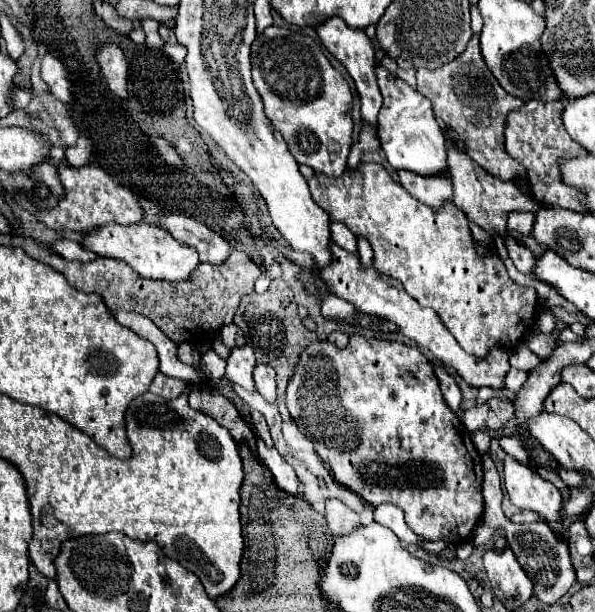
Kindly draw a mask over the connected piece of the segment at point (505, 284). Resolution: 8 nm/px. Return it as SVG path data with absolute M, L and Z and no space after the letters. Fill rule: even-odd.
M360 162L356 168L346 168L340 178L314 174L308 180L308 186L314 202L330 214L332 222L342 222L344 226L350 228L350 232L356 238L362 236L370 242L374 252L372 260L374 268L402 282L406 292L420 306L436 310L442 322L448 326L452 336L466 352L474 356L484 356L492 346L512 348L524 338L524 334L530 328L528 322L532 320L534 314L536 292L532 288L524 288L512 282L498 254L486 254L484 258L476 254L468 220L464 212L460 212L454 204L442 204L442 208L430 208L418 202L398 182L392 180L392 176L386 172L382 164L374 162L370 164Z

